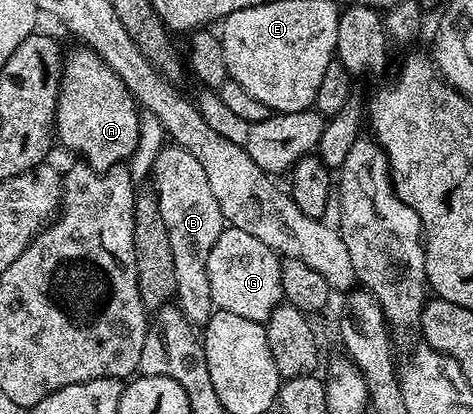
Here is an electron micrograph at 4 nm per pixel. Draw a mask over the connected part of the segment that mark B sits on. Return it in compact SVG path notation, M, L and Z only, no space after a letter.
M169 145L154 158L152 186L158 192L160 213L164 216L164 225L168 227L168 241L172 244L178 288L176 304L189 322L202 328L215 311L212 292L208 288L208 252L216 244L224 228L224 219L220 204L216 204L216 196L212 196L212 187L208 185L208 175L200 160L196 160L196 156L192 156L192 152L182 146Z

